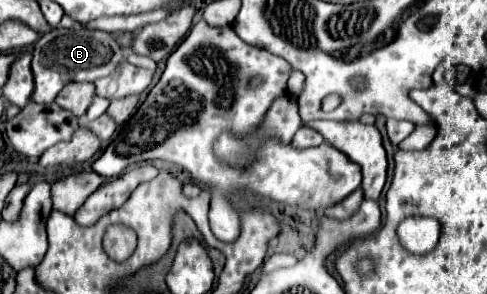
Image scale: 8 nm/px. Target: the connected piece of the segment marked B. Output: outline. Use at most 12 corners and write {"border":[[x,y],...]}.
{"border":[[56,27],[34,45],[32,101],[96,81],[124,53],[106,31]]}

